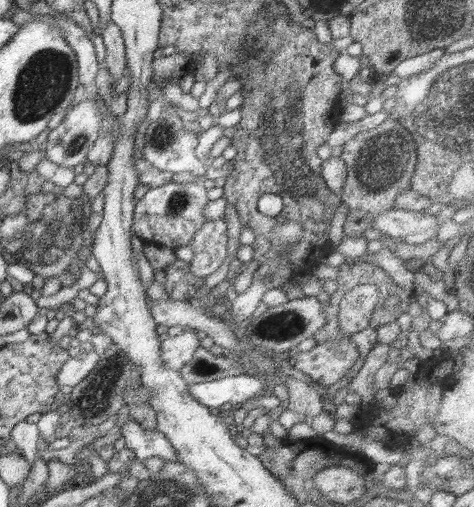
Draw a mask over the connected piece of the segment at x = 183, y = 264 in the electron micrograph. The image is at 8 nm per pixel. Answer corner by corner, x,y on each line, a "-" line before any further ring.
178,258
163,270
166,273
163,287
172,299
190,301
196,291
204,285
205,278
194,275
190,263

